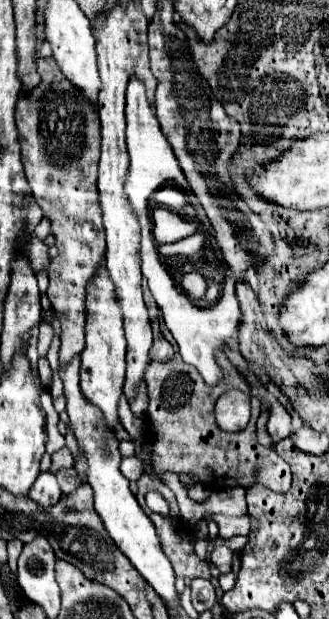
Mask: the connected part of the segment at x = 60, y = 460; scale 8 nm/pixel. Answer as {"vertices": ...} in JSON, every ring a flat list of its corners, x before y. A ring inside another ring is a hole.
{"vertices":[[62,447,60,451,56,451,56,453,52,455,52,467,50,467,50,471,56,473,58,469,62,469,62,467,72,467,72,465,74,465,74,457,72,457,70,449,68,449,68,447]]}

